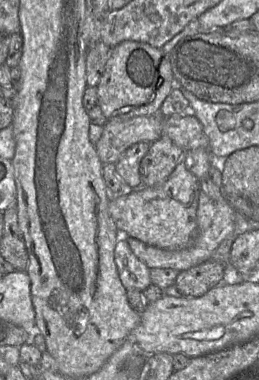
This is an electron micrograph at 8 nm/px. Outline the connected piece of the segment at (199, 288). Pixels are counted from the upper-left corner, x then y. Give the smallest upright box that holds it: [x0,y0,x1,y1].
[175,260,225,297]

